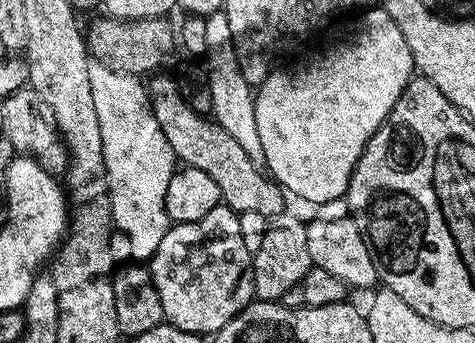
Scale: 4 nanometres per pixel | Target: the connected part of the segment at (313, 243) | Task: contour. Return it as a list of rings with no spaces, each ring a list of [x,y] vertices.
[[[344,198],[333,202],[319,203],[316,219],[307,223],[306,244],[310,248],[310,260],[313,266],[322,268],[322,272],[330,272],[330,276],[338,276],[349,288],[355,286],[377,285],[378,279],[374,260],[362,240],[362,232],[358,232],[358,224],[354,224],[352,215],[348,213],[348,203]]]

